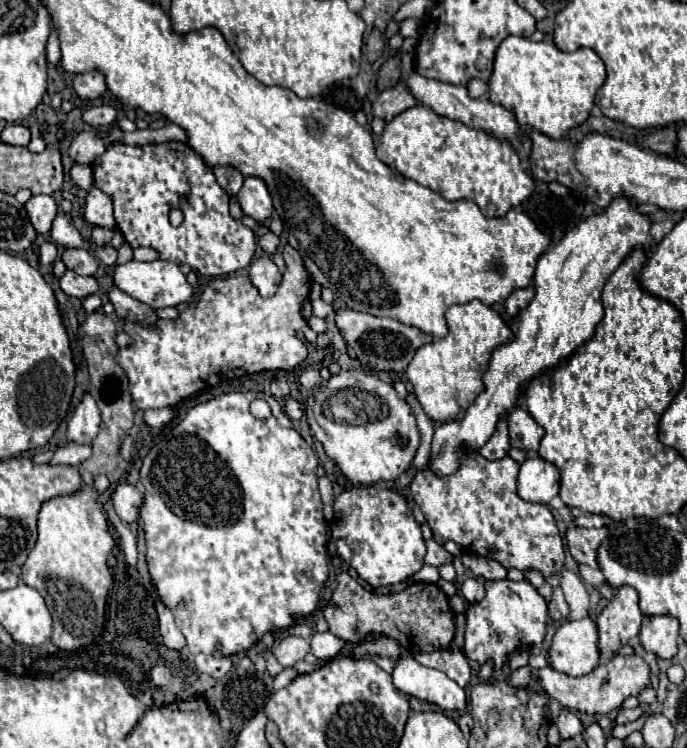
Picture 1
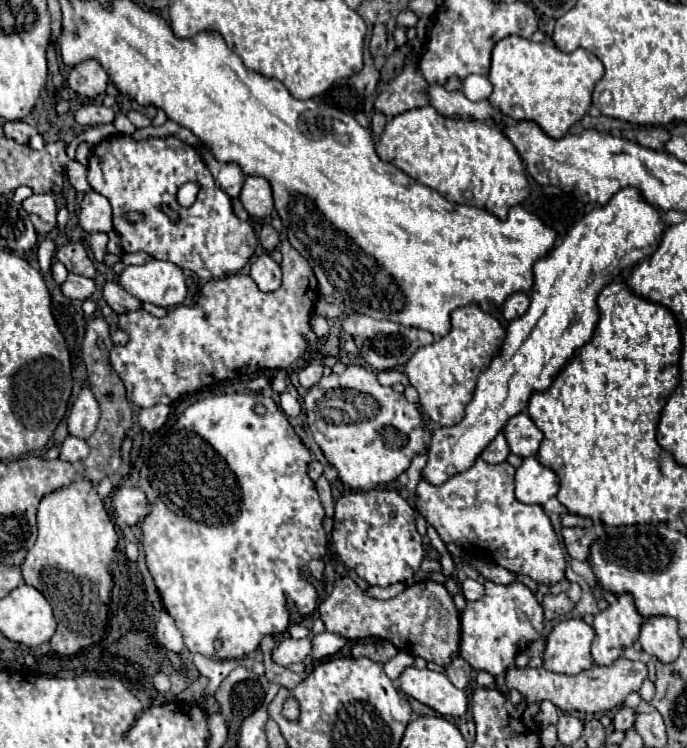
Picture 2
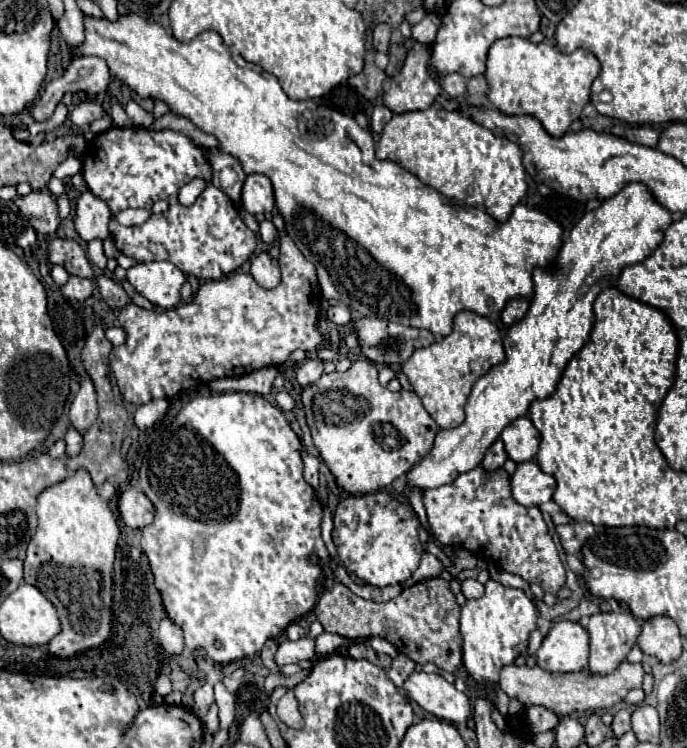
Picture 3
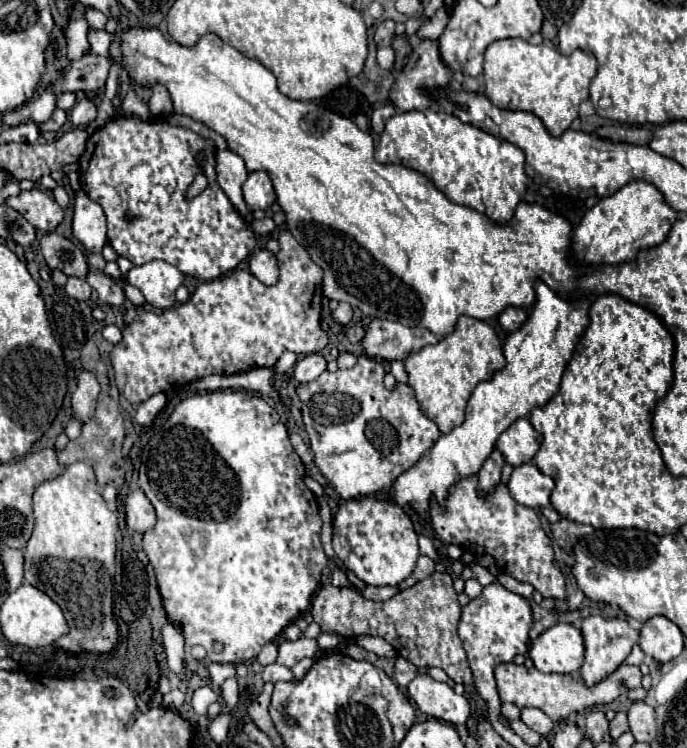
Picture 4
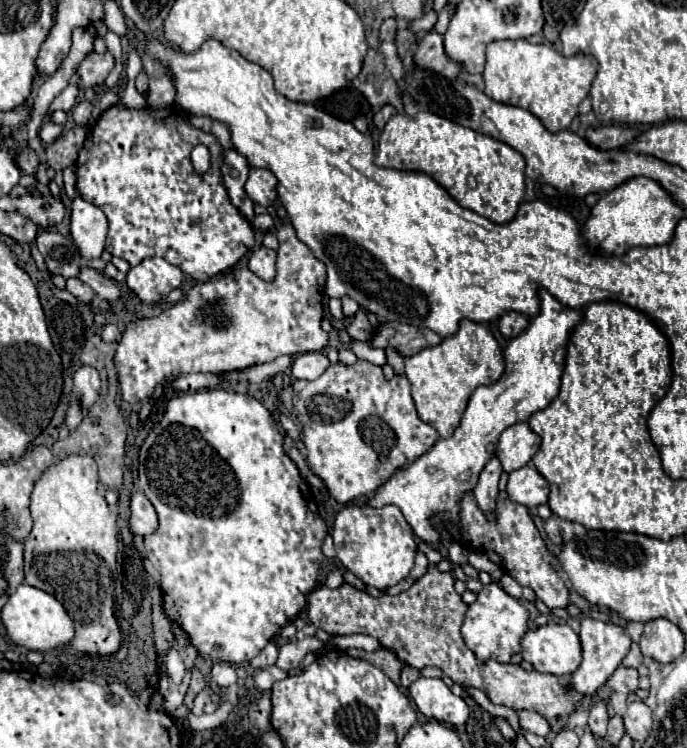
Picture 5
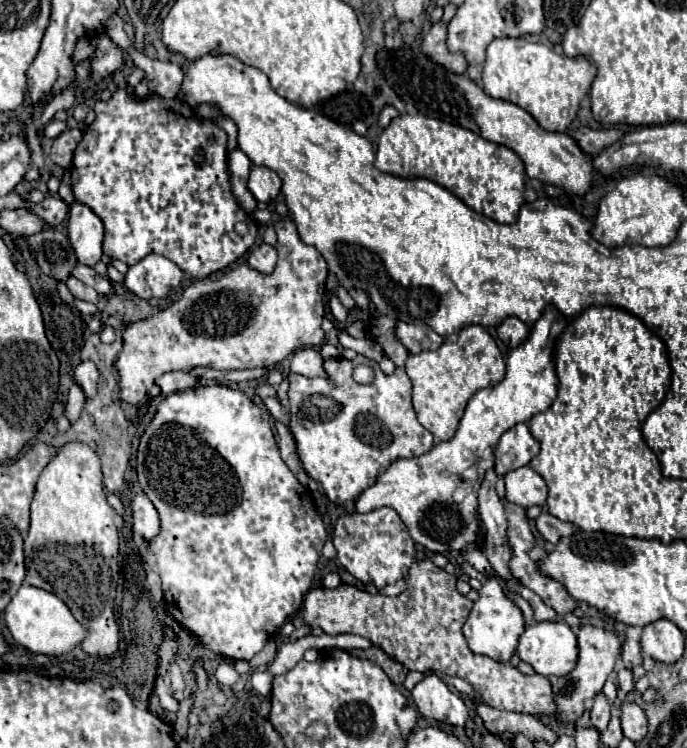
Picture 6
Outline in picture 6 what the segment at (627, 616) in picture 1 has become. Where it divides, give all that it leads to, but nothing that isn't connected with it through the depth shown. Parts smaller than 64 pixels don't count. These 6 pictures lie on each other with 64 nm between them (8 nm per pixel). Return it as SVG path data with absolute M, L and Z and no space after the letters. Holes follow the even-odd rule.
M584 624L580 628L578 646L580 646L580 656L578 656L576 668L562 678L552 678L554 702L558 706L556 714L566 724L574 724L584 712L584 702L594 698L598 692L602 692L604 682L614 672L614 664L622 654L622 640L620 640L618 632L610 632L610 630L604 630L600 626L590 626L590 624Z

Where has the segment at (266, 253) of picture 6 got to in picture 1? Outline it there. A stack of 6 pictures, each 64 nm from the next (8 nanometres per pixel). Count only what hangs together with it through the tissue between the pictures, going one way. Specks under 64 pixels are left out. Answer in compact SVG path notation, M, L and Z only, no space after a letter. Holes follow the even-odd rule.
M264 254L250 264L250 280L256 286L256 290L260 292L260 296L268 298L268 296L276 294L280 280L282 280L282 274L278 272L272 258Z

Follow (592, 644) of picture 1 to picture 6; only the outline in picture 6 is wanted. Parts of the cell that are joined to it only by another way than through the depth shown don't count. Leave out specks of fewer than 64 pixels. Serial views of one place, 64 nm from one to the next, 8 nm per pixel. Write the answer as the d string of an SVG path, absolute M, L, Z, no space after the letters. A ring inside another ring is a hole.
M538 622L526 626L524 634L520 636L516 654L520 660L532 664L532 668L542 676L566 676L578 662L578 642L576 634L566 622Z

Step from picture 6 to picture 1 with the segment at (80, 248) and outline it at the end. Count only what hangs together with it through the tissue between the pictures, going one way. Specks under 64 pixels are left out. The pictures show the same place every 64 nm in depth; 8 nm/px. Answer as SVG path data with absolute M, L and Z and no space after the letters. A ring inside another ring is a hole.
M92 186L92 190L86 196L84 216L92 226L102 226L102 228L114 228L116 226L112 198L96 186Z

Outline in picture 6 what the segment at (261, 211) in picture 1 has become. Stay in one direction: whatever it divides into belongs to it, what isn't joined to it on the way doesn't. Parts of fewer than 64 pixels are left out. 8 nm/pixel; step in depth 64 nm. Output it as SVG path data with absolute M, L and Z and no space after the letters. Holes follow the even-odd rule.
M252 166L250 178L248 178L248 190L258 202L272 202L280 196L282 180L278 174L266 166Z

